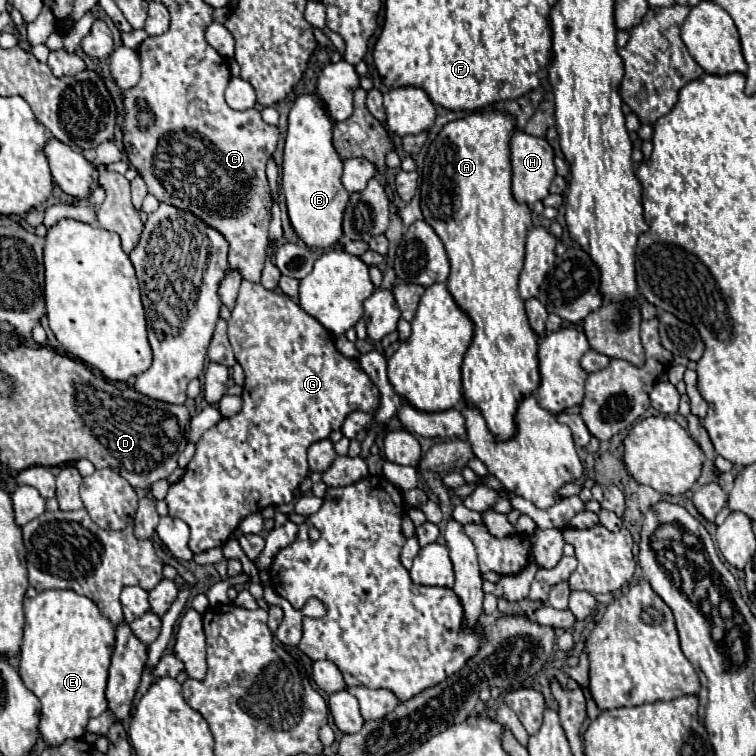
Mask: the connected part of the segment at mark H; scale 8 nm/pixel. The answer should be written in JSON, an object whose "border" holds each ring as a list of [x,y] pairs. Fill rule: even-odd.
{"border":[[[516,132],[512,136],[512,194],[518,202],[526,202],[532,206],[536,200],[544,200],[548,196],[548,188],[556,176],[554,168],[554,150],[546,138],[538,138],[526,132]]]}

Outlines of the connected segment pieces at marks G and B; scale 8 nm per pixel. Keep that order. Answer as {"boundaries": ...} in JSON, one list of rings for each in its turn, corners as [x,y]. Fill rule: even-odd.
{"boundaries":[[[[242,280],[240,284],[240,292],[238,292],[238,298],[236,298],[236,306],[232,308],[232,316],[228,320],[228,338],[230,338],[230,344],[234,348],[234,354],[236,354],[236,360],[240,362],[240,366],[244,368],[244,374],[246,374],[246,384],[244,384],[244,406],[238,414],[234,414],[232,418],[222,418],[216,426],[212,426],[210,430],[206,430],[202,434],[202,438],[196,442],[196,454],[194,458],[190,460],[190,464],[186,466],[186,472],[184,476],[170,484],[170,490],[166,494],[166,504],[168,504],[168,514],[174,516],[174,518],[180,518],[184,520],[188,526],[190,526],[190,550],[194,554],[200,554],[200,552],[206,552],[210,548],[220,548],[228,542],[230,534],[238,528],[238,524],[250,516],[250,514],[256,514],[260,512],[262,508],[266,506],[282,506],[282,504],[290,504],[292,498],[294,498],[294,490],[300,486],[300,482],[310,474],[308,470],[308,462],[306,462],[306,450],[310,444],[318,442],[318,440],[324,440],[330,436],[332,430],[340,430],[342,422],[346,420],[346,416],[354,410],[362,410],[362,412],[368,412],[368,414],[374,414],[376,408],[378,408],[378,402],[380,402],[380,392],[378,388],[372,384],[372,380],[366,376],[364,370],[360,370],[358,362],[352,360],[352,358],[346,358],[342,356],[336,346],[334,346],[334,336],[316,320],[316,318],[310,318],[310,314],[306,314],[296,302],[292,302],[290,298],[286,298],[284,294],[278,294],[278,292],[272,292],[272,290],[266,290],[262,284],[254,284],[254,282],[248,282],[248,280]]],[[[316,94],[296,98],[288,116],[288,134],[282,164],[282,190],[288,216],[298,238],[310,248],[328,248],[342,236],[342,216],[348,204],[348,192],[340,182],[342,160],[332,146],[334,122],[328,118]]]]}

